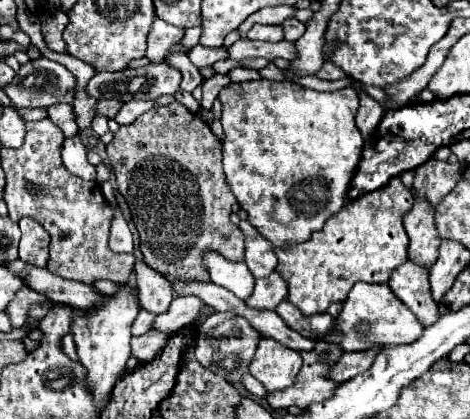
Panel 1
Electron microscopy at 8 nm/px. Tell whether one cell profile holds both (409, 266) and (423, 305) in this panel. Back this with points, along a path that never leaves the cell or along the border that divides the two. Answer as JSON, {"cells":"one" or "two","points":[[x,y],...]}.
{"cells":"one","points":[[424,283]]}

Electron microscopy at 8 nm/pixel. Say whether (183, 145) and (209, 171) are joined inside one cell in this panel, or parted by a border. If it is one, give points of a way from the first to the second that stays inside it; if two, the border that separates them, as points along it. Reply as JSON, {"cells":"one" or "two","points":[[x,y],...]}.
{"cells":"one","points":[[197,159]]}

